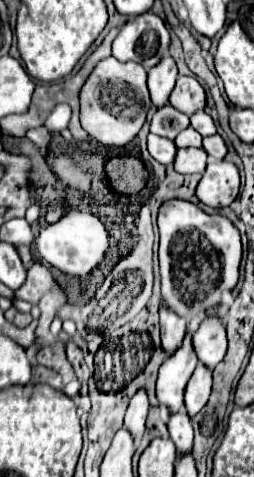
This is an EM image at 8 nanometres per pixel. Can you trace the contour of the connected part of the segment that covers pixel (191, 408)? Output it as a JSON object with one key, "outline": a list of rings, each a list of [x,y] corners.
{"outline":[[[197,364],[191,382],[185,388],[185,410],[189,416],[195,416],[209,400],[211,394],[211,370],[207,366]]]}

